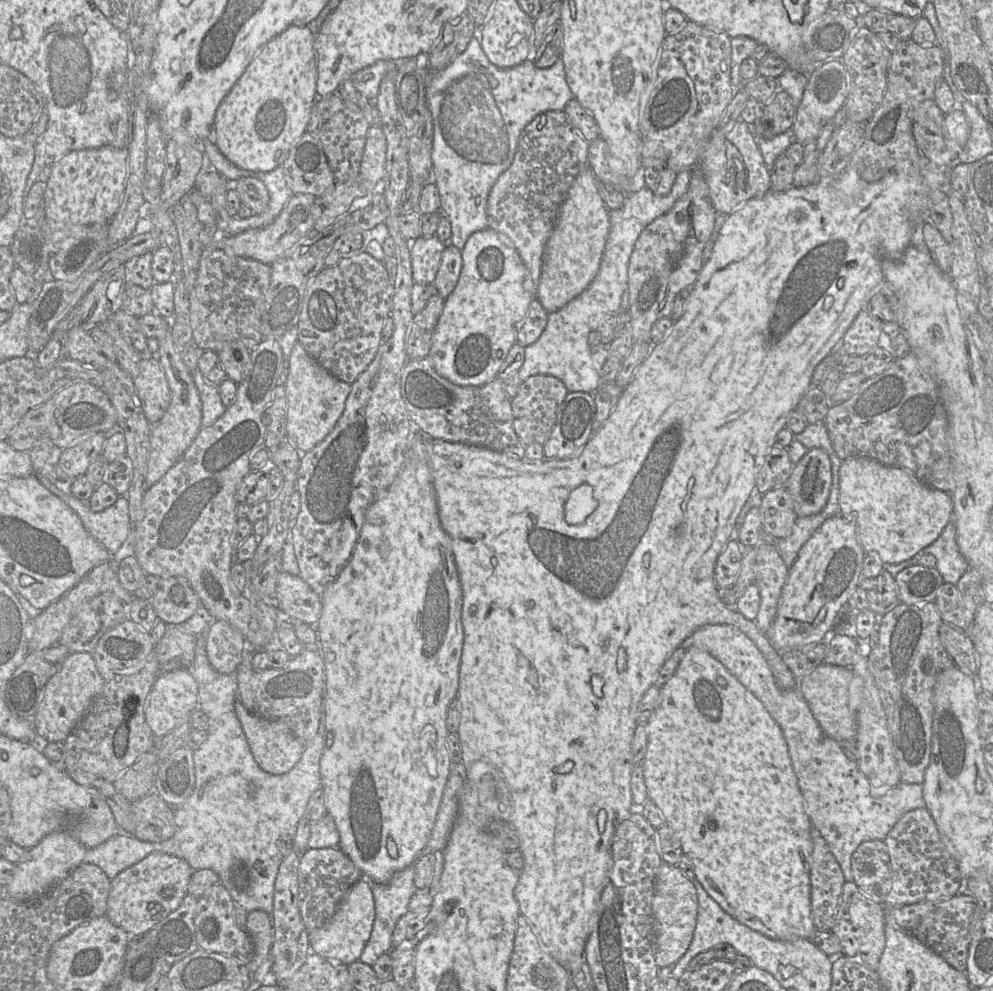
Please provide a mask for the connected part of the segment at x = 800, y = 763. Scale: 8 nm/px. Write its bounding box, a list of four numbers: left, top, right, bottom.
[678,624,925,882]

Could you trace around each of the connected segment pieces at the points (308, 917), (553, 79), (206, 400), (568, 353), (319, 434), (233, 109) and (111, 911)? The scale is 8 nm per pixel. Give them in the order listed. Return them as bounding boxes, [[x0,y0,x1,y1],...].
[[298,847,362,932],[427,29,572,250],[191,370,226,427],[518,170,691,393],[284,341,351,454],[212,24,317,172],[106,852,193,936]]

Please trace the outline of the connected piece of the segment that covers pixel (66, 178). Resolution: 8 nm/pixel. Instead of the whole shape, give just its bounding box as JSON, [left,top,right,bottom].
[44,147,127,226]

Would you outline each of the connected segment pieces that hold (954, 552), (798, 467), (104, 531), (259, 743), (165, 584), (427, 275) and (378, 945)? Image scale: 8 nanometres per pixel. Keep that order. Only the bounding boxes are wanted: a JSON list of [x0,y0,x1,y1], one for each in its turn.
[[921,520,969,584],[785,449,832,517],[40,476,130,554],[235,686,305,775],[151,576,201,624],[410,237,446,285],[359,864,416,966]]

